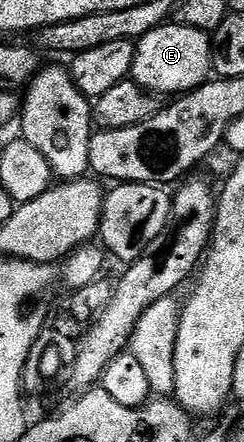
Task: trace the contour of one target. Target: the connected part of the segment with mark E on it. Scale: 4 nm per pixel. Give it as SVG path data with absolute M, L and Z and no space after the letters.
M166 24L136 39L135 45L137 51L133 57L132 81L155 94L180 96L210 81L213 44L210 35L204 30L180 24Z

